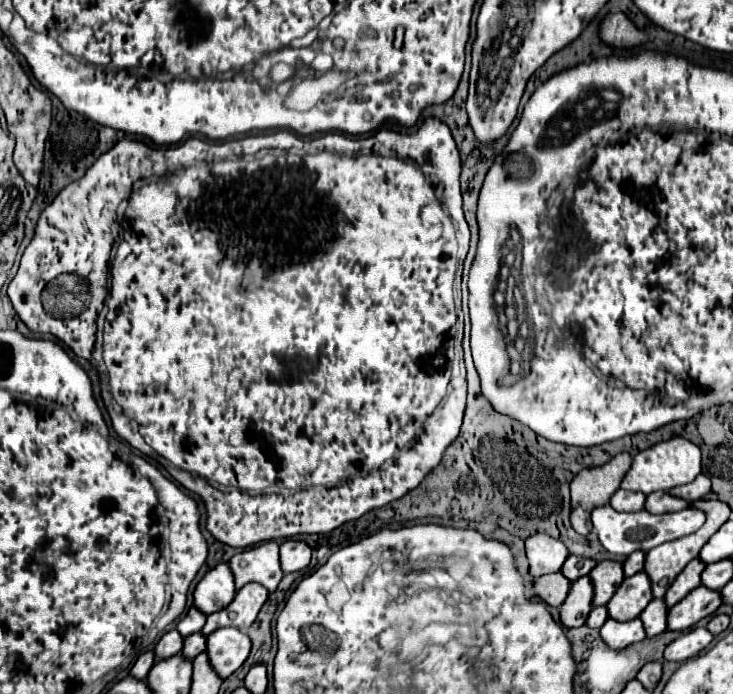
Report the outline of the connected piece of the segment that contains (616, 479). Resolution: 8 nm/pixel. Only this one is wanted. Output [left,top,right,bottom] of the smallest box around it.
[571,453,631,533]

